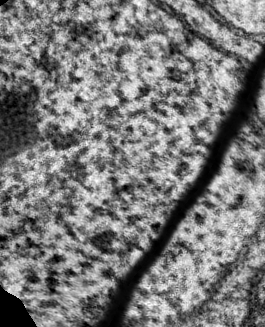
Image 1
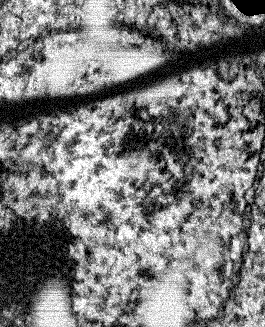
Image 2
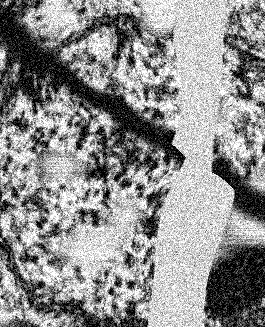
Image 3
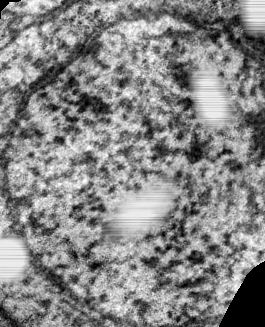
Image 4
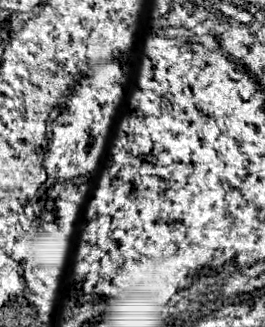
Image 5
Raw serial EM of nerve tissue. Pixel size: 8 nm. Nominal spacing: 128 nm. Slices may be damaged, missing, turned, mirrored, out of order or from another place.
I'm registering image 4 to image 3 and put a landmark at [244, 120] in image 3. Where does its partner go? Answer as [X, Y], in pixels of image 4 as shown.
[166, 270]

